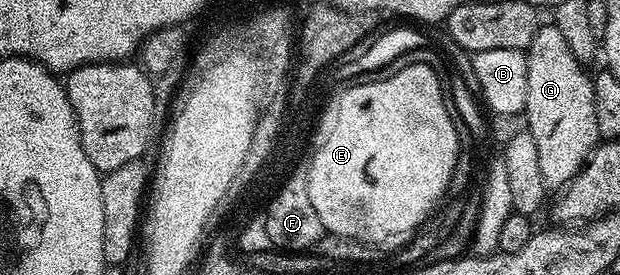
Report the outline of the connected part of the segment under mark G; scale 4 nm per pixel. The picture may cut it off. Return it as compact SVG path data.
M552 24L538 25L529 49L525 51L527 60L527 104L523 111L529 135L535 140L535 148L539 152L539 169L543 172L546 187L563 188L584 168L590 154L599 145L599 135L595 124L595 96L593 95L593 78L586 67L571 52L565 37L559 28Z

